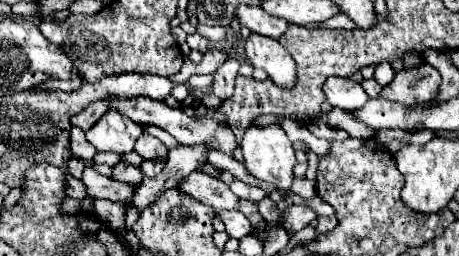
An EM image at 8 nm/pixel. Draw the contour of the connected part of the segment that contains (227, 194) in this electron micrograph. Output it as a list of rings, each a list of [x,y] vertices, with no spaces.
[[[192,172],[192,176],[180,180],[178,188],[196,198],[198,202],[212,206],[216,210],[238,210],[240,198],[232,194],[232,190],[226,184],[202,172]]]

